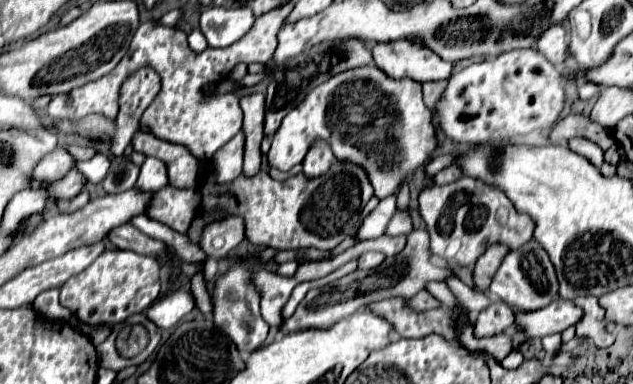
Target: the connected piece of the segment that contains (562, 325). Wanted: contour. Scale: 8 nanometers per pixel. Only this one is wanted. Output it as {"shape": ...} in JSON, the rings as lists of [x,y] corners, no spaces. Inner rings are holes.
{"shape":[[[553,299],[547,307],[539,311],[523,311],[523,315],[515,317],[515,323],[523,327],[523,333],[531,333],[533,337],[545,337],[553,333],[565,331],[569,325],[575,325],[581,319],[583,311],[565,299]]]}

